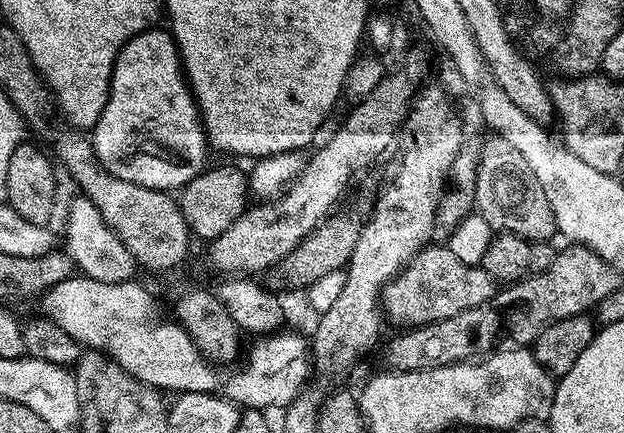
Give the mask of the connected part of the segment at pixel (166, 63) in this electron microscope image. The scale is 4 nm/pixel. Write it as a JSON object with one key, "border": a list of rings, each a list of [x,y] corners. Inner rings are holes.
{"border":[[[155,26],[136,34],[120,50],[110,79],[110,97],[92,129],[92,147],[99,165],[116,178],[149,188],[181,190],[207,167],[208,141],[194,94],[182,71],[178,46],[169,31],[160,29]]]}

